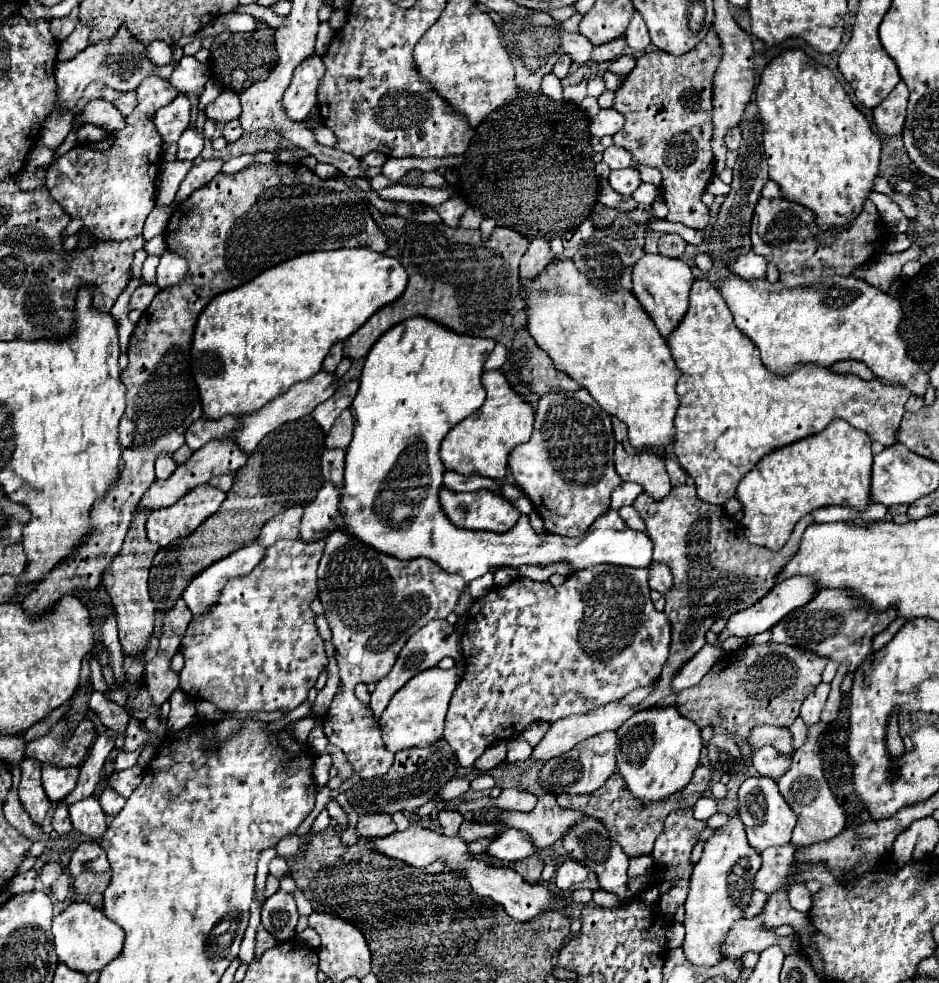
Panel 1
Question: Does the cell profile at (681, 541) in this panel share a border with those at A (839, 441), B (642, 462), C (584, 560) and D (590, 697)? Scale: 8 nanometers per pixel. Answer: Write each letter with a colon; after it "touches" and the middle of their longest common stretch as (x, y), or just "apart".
A: touches (767, 546)
B: touches (656, 498)
C: touches (652, 545)
D: touches (669, 645)

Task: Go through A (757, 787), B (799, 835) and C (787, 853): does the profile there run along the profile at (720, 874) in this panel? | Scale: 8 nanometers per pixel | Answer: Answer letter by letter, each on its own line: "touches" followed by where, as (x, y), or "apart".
A: touches (745, 834)
B: apart
C: touches (757, 871)

